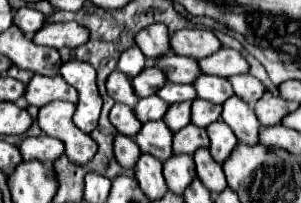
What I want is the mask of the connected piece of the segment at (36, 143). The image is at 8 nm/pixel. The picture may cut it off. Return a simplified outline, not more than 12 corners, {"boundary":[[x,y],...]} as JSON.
{"boundary":[[50,136],[24,138],[18,150],[24,160],[54,162],[64,144]]}

